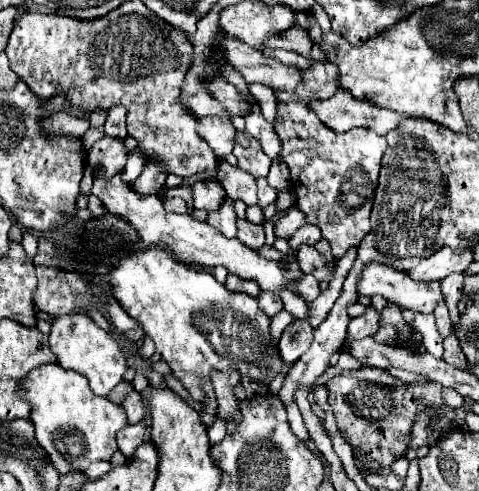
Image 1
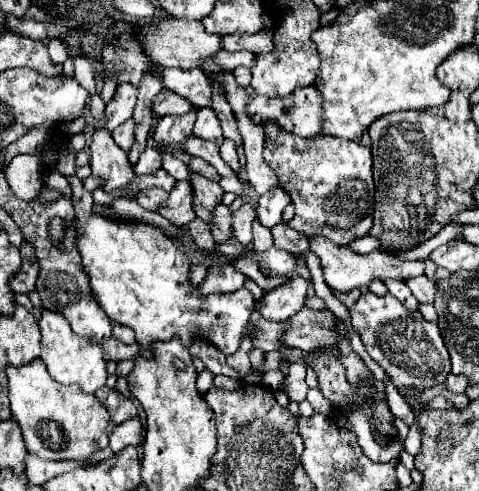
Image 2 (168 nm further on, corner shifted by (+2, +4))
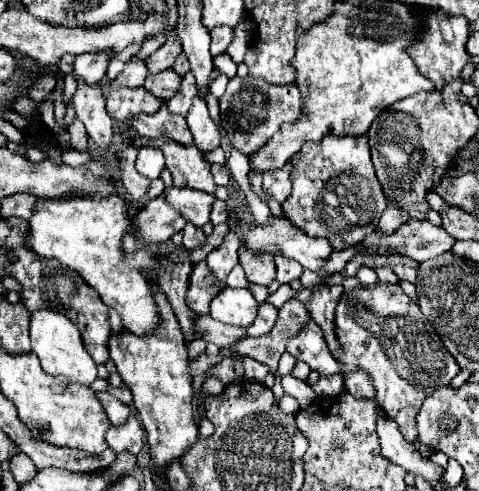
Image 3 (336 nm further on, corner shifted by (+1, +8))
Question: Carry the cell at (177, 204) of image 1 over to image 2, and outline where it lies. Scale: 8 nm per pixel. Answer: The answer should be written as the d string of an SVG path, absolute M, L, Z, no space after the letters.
M148 188L138 194L138 204L152 212L158 212L166 200L168 200L168 192L160 188Z

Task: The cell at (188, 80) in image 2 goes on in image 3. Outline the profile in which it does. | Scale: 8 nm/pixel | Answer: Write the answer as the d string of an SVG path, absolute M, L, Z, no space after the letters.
M169 68L169 70L157 72L157 74L147 74L143 88L157 98L171 98L179 88L179 80L181 80L181 76Z

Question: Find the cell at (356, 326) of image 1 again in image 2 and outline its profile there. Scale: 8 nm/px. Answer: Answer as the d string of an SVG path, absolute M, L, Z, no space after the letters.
M362 294L360 300L350 308L350 316L352 326L362 334L368 354L374 356L396 386L414 386L424 390L444 382L446 374L450 372L450 356L438 324L430 324L420 312L404 308L392 294Z

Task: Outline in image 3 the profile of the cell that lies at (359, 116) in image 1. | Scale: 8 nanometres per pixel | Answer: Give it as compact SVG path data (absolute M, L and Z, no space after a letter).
M233 76L225 94L219 98L219 110L223 122L221 128L227 132L231 146L249 156L257 152L281 128L281 124L295 122L301 116L301 94L295 84L275 86L253 76Z

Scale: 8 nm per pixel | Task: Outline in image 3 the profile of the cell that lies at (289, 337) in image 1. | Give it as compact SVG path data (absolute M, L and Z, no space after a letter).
M197 316L197 332L201 332L201 336L197 336L197 340L213 342L219 348L229 348L235 340L245 336L245 328L221 324L221 322L213 320L211 316Z

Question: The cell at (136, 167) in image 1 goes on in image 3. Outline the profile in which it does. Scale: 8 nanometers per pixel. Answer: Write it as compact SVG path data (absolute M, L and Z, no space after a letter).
M151 146L139 148L139 156L137 156L137 172L149 180L159 178L161 170L165 168L165 158L163 152Z

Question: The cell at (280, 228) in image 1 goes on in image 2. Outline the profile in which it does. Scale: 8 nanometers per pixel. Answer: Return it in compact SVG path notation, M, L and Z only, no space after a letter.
M276 186L270 192L266 192L264 196L260 196L256 216L262 222L262 226L274 228L276 224L280 224L282 222L282 212L284 212L288 202L290 202L290 196L280 186Z

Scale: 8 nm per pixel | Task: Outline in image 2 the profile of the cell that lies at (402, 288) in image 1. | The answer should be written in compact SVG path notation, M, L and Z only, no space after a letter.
M322 236L310 238L310 250L314 250L320 256L324 280L334 292L346 294L354 288L368 288L370 282L374 282L374 280L394 278L394 280L406 282L408 278L424 276L424 262L402 262L402 260L388 256L384 252L378 252L378 250L370 252L370 254L356 254L350 250L350 246L336 246L328 238L322 238Z

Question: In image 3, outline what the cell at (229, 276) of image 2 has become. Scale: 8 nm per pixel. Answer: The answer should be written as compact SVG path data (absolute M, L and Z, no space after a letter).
M197 264L189 278L189 308L197 314L209 312L209 302L217 294L217 284L213 280L213 274L209 272L207 264Z

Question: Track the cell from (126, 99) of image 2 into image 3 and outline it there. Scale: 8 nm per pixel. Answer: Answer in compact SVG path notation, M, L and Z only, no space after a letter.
M131 60L125 64L125 70L123 74L113 80L111 84L111 90L117 90L121 86L129 86L129 88L137 88L137 86L143 86L143 80L147 76L147 68L145 68L145 60Z

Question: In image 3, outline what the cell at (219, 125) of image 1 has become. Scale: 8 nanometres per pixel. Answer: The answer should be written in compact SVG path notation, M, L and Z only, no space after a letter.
M201 96L193 98L193 106L191 106L189 114L187 114L187 126L191 130L193 144L201 152L211 152L211 150L219 148L219 144L221 144L219 128L211 120L209 110L205 106L205 100Z

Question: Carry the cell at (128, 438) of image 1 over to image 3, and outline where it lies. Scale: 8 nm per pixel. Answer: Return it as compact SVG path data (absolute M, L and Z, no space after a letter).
M129 416L127 422L123 426L111 426L105 434L105 440L109 444L111 450L115 450L117 454L127 450L131 454L139 454L143 450L143 444L145 444L145 430L141 426L141 422L135 418L135 416Z

